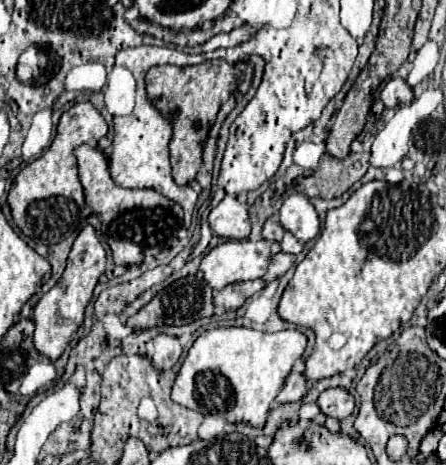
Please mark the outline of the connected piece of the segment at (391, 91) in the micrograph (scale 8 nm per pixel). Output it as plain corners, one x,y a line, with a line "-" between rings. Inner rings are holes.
391,77
381,91
381,99
383,99
385,107
389,107
389,109
403,105
403,103
411,103
413,101
413,89
407,85
405,79

